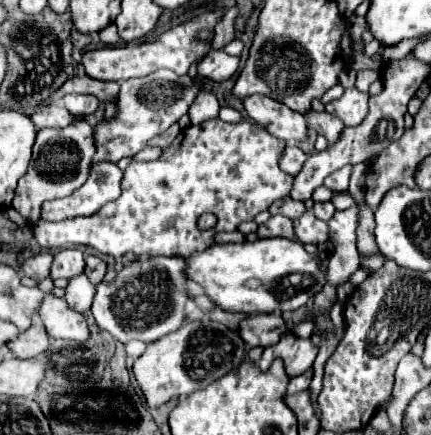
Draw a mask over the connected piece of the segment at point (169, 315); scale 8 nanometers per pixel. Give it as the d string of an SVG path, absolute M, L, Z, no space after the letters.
M150 257L146 261L134 261L130 267L118 271L112 283L98 283L96 297L92 303L92 315L96 325L108 331L120 343L130 339L140 339L152 343L170 331L176 331L184 319L186 293L186 273L182 257Z

